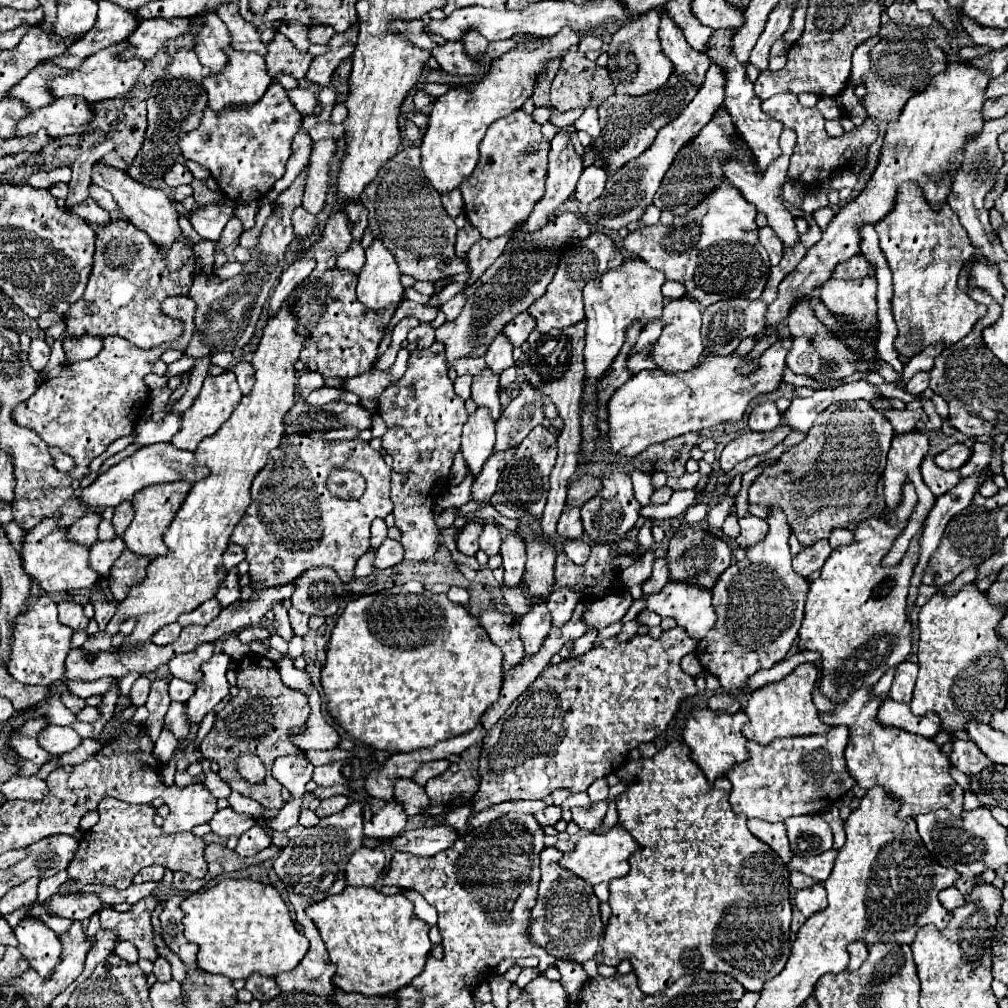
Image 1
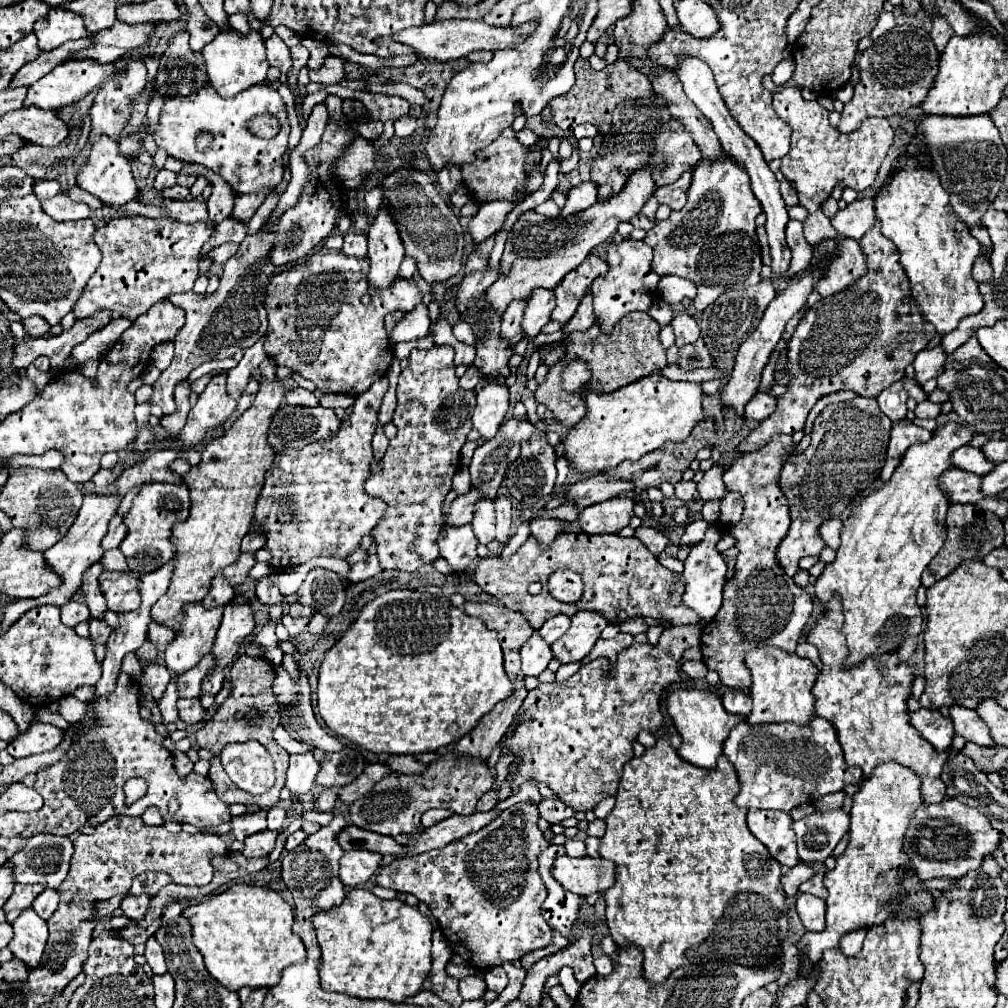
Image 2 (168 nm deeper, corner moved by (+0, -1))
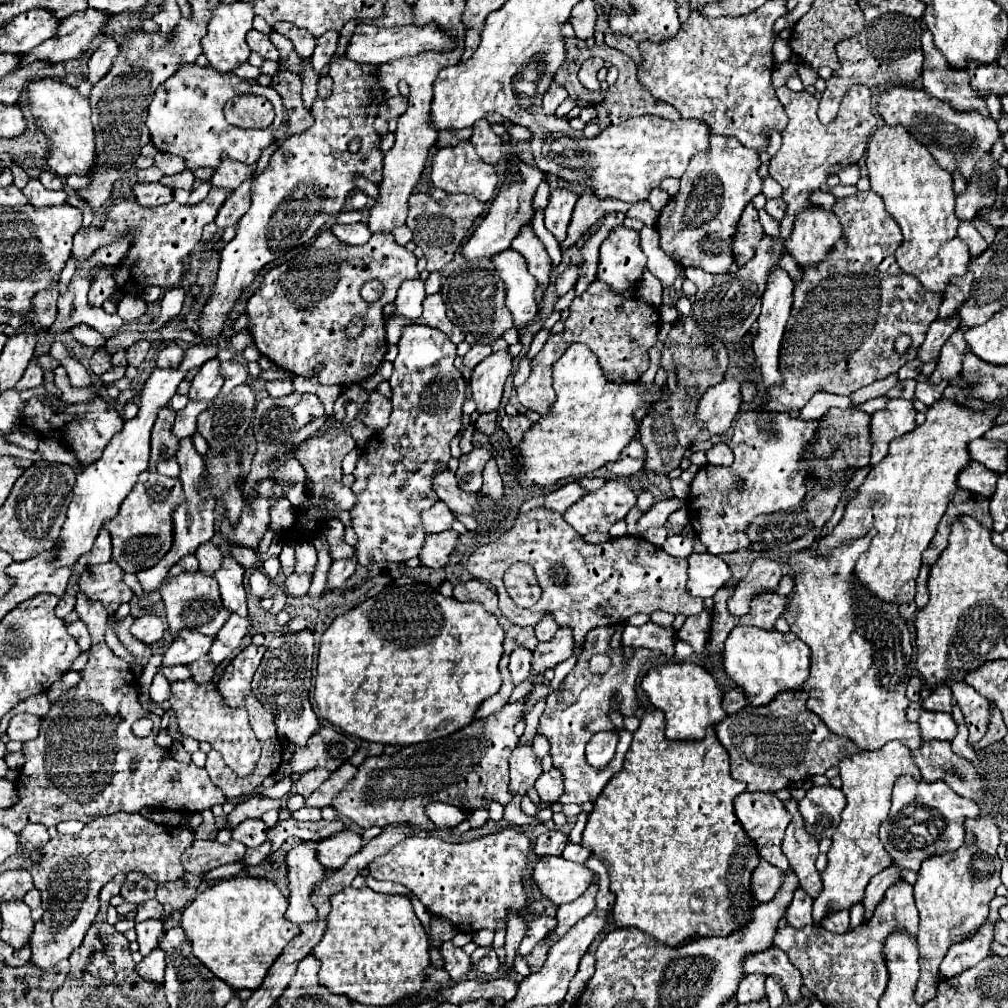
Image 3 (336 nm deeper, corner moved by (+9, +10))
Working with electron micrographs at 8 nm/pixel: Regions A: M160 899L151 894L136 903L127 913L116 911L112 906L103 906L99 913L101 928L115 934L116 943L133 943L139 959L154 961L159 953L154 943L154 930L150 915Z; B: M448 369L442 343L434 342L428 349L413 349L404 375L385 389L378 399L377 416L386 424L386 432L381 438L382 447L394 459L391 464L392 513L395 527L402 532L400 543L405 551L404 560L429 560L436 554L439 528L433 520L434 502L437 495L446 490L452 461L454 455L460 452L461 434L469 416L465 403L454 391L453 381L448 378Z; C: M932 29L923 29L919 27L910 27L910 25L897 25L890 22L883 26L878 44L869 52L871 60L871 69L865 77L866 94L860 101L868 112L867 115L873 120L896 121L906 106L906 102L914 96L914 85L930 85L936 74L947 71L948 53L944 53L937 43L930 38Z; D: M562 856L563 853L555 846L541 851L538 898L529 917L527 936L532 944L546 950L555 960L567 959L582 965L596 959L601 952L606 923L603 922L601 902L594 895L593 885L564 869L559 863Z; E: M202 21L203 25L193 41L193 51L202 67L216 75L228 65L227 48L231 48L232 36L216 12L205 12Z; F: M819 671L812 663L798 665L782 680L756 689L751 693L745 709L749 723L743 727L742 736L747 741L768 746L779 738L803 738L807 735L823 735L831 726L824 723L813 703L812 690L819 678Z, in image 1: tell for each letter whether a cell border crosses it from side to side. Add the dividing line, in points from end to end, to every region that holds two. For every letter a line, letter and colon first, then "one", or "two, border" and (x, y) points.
A: one
B: one
C: one
D: one
E: one
F: one

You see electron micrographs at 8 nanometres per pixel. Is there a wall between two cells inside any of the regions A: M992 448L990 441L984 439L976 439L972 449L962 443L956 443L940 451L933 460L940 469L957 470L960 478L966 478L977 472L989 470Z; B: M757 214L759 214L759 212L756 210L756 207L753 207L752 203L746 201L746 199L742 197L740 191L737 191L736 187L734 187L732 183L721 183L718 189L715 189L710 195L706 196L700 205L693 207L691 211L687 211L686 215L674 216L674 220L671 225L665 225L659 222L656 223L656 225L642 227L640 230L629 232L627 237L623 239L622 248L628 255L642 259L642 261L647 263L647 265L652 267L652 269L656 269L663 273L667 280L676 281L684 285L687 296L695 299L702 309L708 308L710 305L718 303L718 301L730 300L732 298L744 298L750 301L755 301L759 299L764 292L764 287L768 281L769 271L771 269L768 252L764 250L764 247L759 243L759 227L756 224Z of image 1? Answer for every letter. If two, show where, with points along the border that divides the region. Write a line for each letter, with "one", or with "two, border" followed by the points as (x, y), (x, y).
A: two, border (971, 449), (967, 460), (957, 470)
B: one

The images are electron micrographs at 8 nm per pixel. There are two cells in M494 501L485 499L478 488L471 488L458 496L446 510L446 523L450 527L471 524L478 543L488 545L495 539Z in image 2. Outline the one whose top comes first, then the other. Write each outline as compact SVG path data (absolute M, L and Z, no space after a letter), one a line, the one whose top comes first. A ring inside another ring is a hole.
M471 488L466 494L458 496L446 510L445 525L459 527L471 524L476 502L481 499L485 499L485 496L478 488Z
M481 499L476 502L472 517L472 529L478 543L488 545L495 539L495 508L494 501Z

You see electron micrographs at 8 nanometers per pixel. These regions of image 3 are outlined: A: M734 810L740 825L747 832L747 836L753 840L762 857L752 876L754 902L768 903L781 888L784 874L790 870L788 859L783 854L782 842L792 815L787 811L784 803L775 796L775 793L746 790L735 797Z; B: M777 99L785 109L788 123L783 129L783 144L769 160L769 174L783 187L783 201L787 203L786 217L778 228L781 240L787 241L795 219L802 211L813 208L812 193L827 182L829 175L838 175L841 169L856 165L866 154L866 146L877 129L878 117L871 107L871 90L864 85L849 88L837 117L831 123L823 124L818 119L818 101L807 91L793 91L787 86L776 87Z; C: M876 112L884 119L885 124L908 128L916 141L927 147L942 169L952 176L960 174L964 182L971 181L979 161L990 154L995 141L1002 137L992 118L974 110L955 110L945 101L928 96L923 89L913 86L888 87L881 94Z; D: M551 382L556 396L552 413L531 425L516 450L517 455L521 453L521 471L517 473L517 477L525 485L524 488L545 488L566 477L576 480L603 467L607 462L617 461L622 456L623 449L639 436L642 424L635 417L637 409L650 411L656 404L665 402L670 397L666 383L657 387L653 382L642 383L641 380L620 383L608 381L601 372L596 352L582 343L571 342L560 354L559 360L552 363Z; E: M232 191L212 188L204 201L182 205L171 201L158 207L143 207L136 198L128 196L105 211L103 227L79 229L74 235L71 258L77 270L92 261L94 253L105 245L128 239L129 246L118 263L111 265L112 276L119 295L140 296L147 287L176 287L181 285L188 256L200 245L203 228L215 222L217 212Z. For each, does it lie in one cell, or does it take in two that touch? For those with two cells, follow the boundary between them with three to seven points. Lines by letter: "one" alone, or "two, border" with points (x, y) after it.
A: two, border (762, 858), (774, 864), (785, 872)
B: one
C: one
D: one
E: one

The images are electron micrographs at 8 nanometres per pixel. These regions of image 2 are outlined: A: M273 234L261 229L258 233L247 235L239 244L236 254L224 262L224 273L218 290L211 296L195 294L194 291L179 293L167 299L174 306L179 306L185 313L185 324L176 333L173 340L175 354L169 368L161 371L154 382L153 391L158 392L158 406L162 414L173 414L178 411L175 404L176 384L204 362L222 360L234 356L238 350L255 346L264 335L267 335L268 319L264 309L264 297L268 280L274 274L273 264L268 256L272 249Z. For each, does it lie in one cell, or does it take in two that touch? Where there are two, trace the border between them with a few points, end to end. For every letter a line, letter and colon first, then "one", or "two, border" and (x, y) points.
A: one

